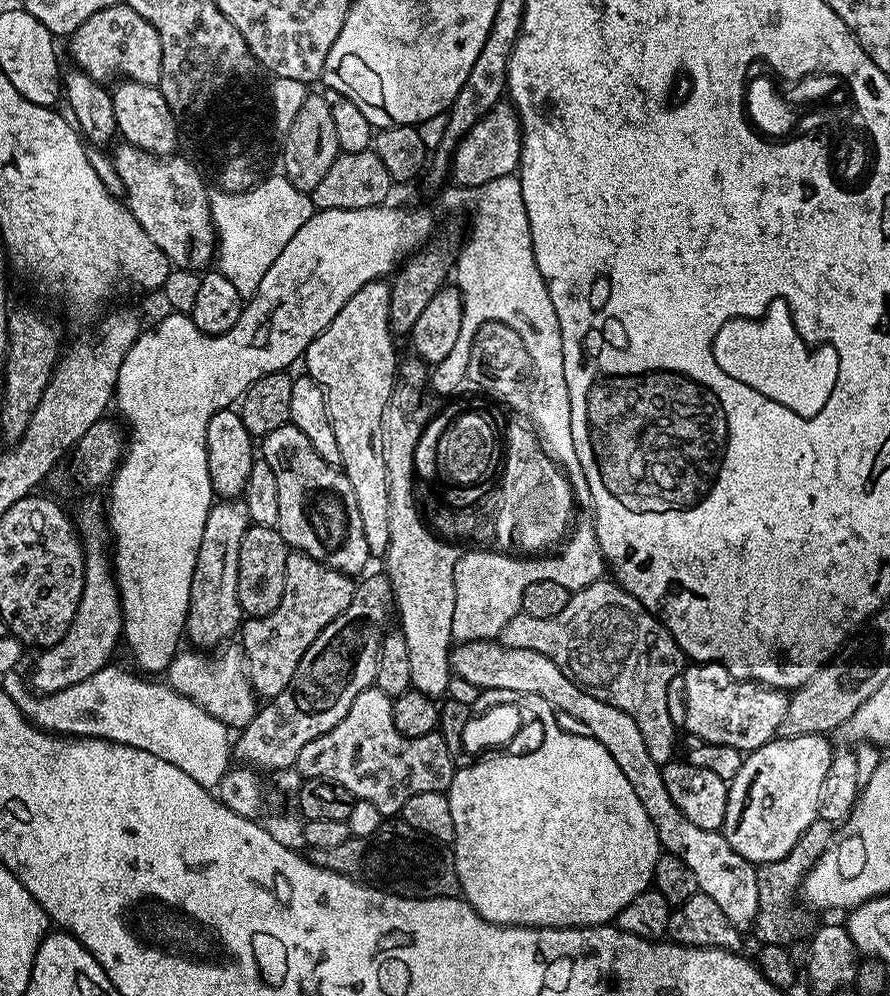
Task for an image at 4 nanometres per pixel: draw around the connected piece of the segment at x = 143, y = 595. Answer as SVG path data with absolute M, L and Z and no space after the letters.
M169 311L153 328L145 327L140 336L130 346L125 360L118 370L118 378L114 397L114 408L121 412L126 432L130 439L126 444L124 459L120 462L120 468L112 478L112 483L107 489L108 512L106 508L106 528L109 533L116 535L110 544L110 563L116 578L116 589L120 592L120 610L124 618L124 630L122 633L123 643L128 643L132 656L136 659L135 667L141 673L160 672L167 673L172 659L176 657L181 647L180 639L186 636L188 623L188 607L190 606L190 582L194 578L194 562L198 562L198 546L202 546L202 529L206 526L206 514L210 514L214 503L214 493L210 482L210 470L208 469L208 451L206 450L206 430L210 426L210 418L218 414L223 408L232 408L247 392L251 383L248 380L248 352L246 352L246 340L238 330L232 328L227 332L211 336L198 326L194 326L191 315L183 312Z

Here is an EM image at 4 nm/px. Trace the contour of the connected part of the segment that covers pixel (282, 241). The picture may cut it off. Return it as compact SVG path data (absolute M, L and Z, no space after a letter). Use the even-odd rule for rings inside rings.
M283 174L268 176L261 179L252 188L244 192L225 192L216 190L211 193L208 206L212 211L212 224L216 228L216 254L215 263L218 271L234 282L234 290L245 300L251 301L252 295L262 286L262 278L266 278L266 270L274 266L274 258L286 250L286 242L306 226L306 222L313 214L312 198L309 193L298 190Z

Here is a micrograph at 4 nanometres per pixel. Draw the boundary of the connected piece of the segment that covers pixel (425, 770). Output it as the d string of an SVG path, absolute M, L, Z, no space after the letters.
M374 686L362 690L362 694L354 698L346 717L338 722L338 726L314 738L314 742L306 742L306 746L302 746L302 754L298 754L294 768L301 772L305 781L328 781L345 787L356 800L365 800L376 806L384 818L395 817L392 816L395 812L396 815L403 813L406 802L410 802L414 794L447 793L454 771L450 750L446 750L446 742L440 737L439 731L418 738L403 736L394 726L392 700Z

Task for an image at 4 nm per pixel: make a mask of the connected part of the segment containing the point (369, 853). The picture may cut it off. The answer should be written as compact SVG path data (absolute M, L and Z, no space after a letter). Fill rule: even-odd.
M388 822L368 837L349 835L342 846L333 846L330 850L308 848L306 855L311 864L325 868L334 874L342 874L351 880L359 880L372 888L381 888L395 896L405 896L411 900L426 898L446 898L460 892L460 879L456 869L456 860L447 844L423 836L409 824Z

